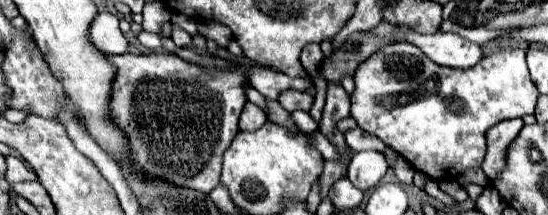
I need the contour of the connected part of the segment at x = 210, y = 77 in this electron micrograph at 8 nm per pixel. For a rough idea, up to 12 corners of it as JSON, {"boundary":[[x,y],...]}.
{"boundary":[[124,53],[112,117],[134,167],[210,193],[248,75]]}

